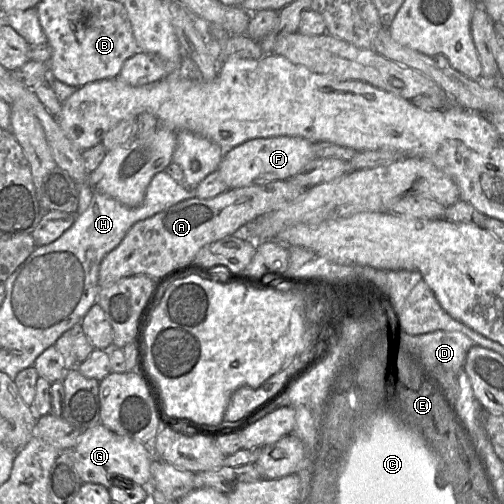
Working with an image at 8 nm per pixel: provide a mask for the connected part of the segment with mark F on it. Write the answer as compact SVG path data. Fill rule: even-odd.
M291 136L255 138L225 152L217 171L226 186L235 189L256 183L289 180L313 158L315 158L313 143L304 138Z

